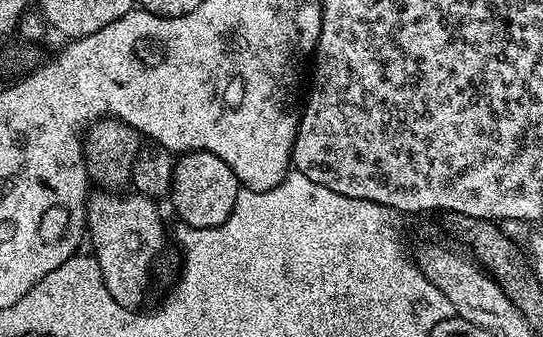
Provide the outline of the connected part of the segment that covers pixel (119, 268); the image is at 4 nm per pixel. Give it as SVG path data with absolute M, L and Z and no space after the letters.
M137 192L96 193L86 200L86 228L102 279L121 306L141 307L150 286L150 269L166 246L166 226L158 211L159 203Z

